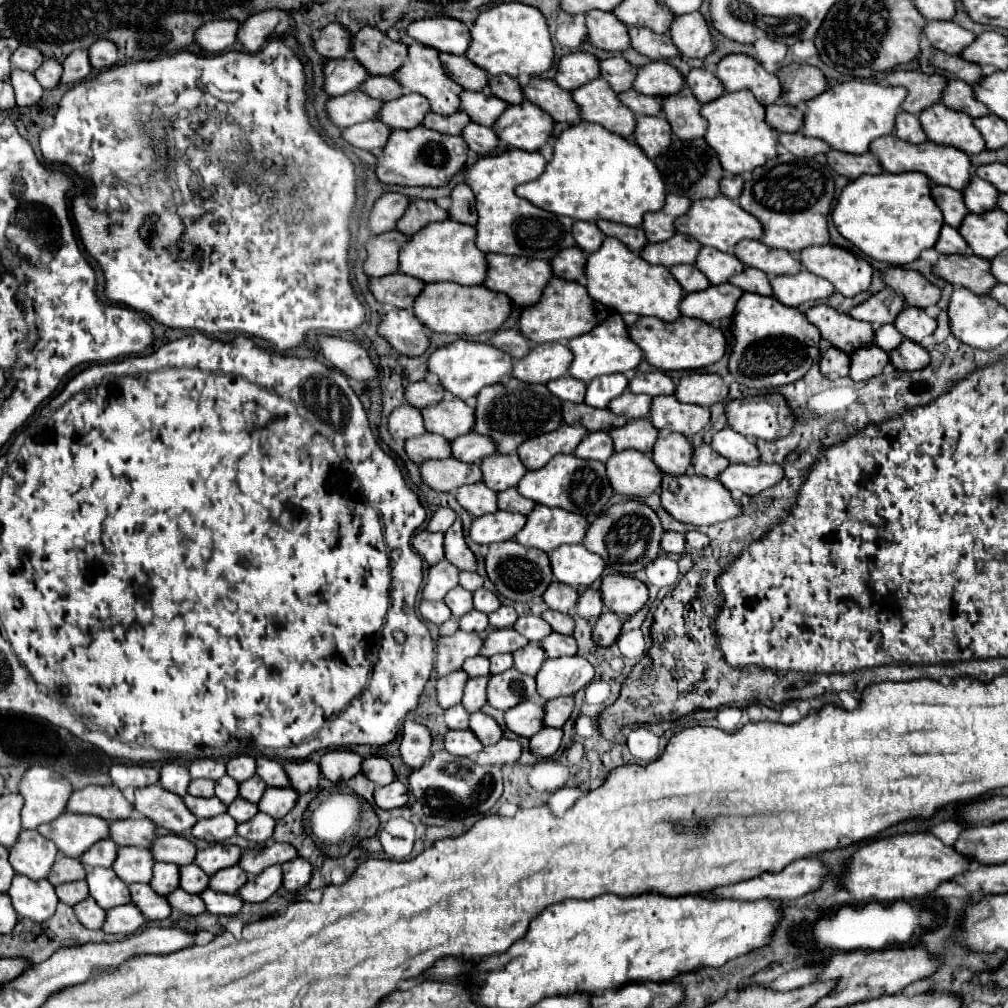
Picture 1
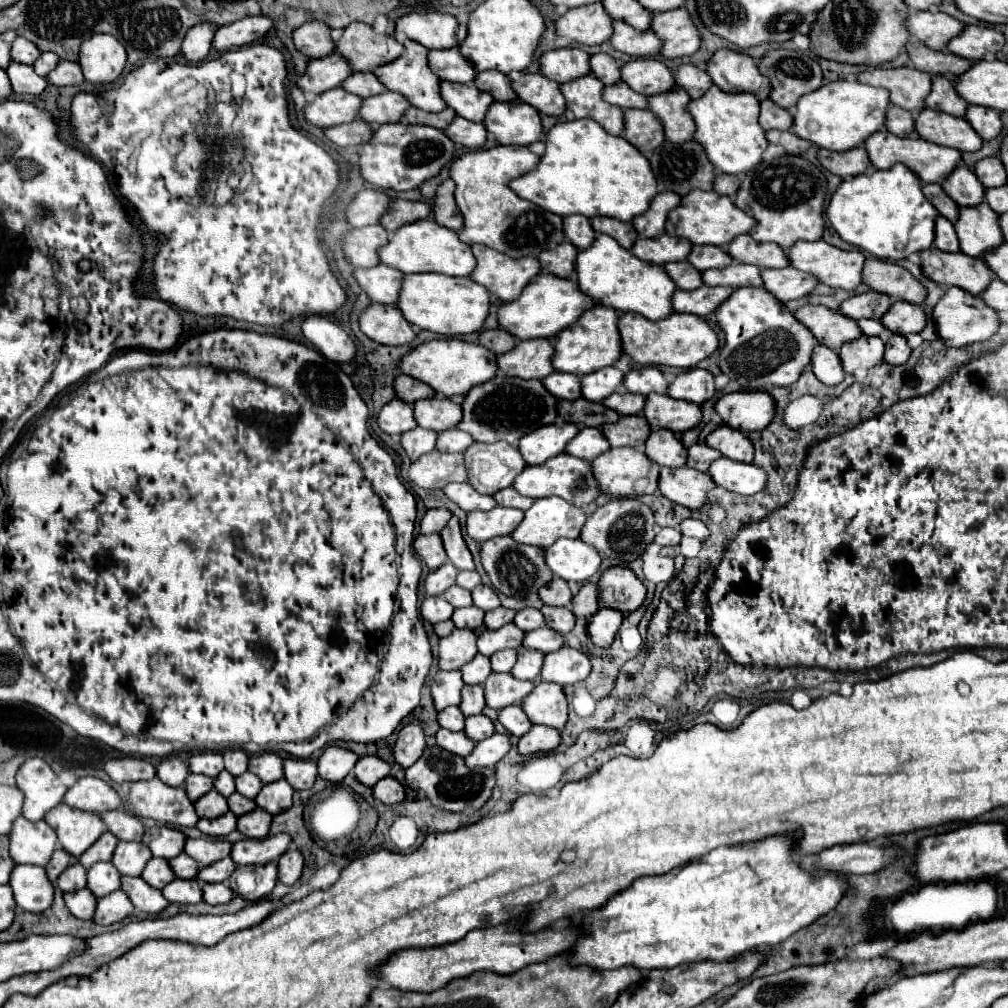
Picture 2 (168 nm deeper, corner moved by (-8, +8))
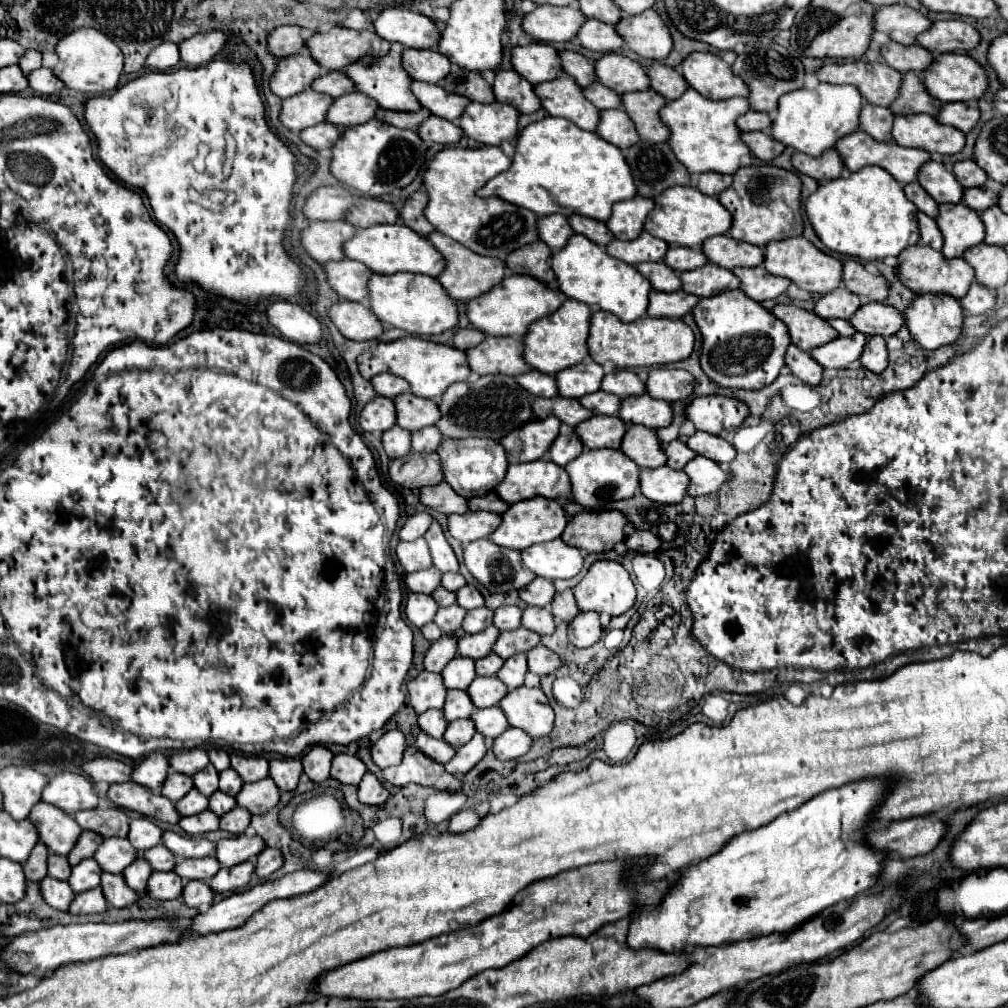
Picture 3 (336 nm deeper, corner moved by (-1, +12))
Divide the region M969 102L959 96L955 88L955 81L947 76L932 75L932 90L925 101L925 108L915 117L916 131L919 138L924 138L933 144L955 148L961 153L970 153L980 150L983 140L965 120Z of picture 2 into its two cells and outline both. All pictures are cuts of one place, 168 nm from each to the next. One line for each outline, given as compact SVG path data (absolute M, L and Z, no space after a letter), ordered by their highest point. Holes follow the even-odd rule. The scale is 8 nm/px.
M932 75L932 90L925 101L925 108L941 110L956 117L965 117L969 102L959 96L953 79L947 76Z
M923 108L915 117L915 125L919 138L940 146L955 148L961 153L978 151L983 145L982 138L965 117L956 117L933 108Z

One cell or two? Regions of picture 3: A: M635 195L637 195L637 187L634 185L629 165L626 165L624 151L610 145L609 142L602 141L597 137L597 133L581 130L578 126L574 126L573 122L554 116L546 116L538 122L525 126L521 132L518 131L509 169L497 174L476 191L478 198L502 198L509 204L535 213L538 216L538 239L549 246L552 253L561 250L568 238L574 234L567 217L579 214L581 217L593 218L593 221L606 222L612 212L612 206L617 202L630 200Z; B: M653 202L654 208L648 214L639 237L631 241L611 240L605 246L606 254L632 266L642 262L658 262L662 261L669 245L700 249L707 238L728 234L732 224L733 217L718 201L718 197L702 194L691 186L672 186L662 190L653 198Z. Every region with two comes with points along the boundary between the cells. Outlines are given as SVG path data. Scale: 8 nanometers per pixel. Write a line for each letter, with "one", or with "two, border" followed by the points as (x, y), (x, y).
A: two, border (538, 217), (548, 213), (561, 213), (566, 218)
B: two, border (642, 231), (651, 233), (668, 245)

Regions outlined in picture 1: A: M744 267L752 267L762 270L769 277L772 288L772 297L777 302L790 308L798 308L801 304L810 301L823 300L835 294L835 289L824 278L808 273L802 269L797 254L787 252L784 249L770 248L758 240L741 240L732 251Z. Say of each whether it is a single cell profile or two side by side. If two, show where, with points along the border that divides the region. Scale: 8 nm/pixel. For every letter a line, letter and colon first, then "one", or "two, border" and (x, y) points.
A: two, border (802, 270), (793, 274), (778, 274), (769, 277)

